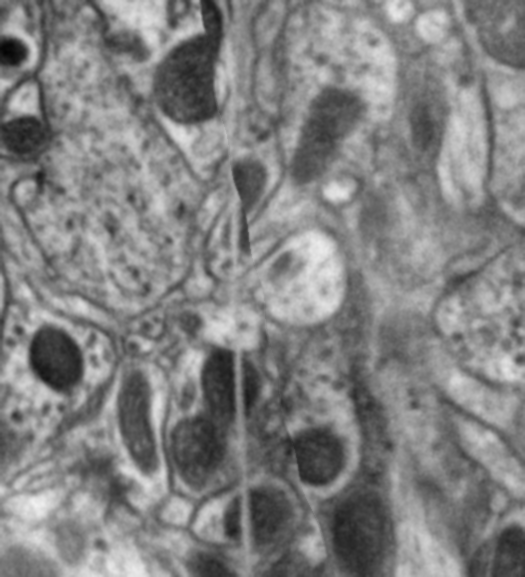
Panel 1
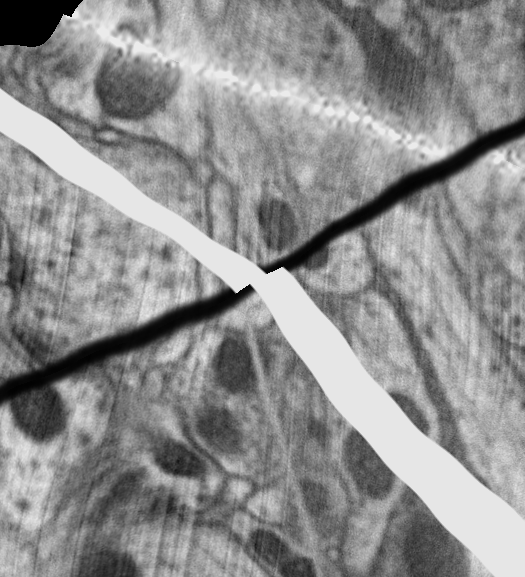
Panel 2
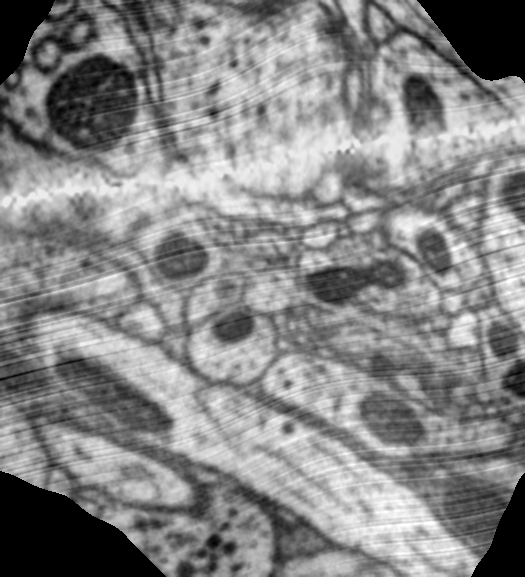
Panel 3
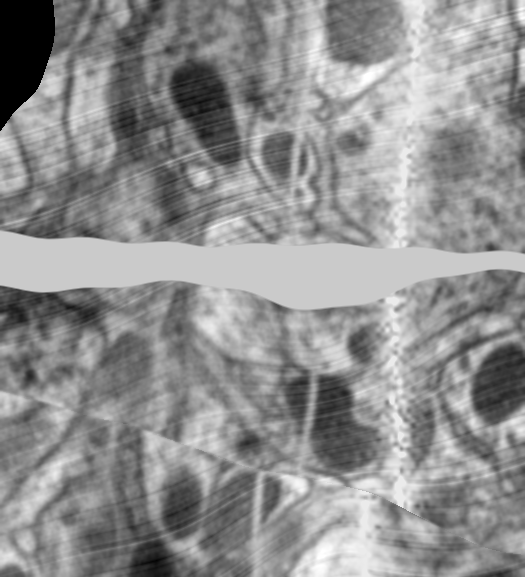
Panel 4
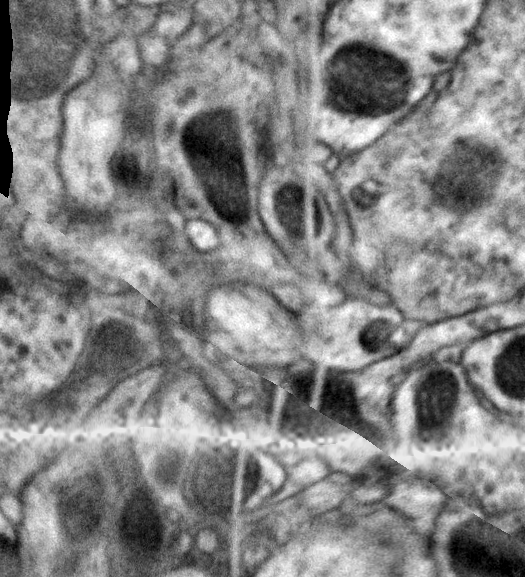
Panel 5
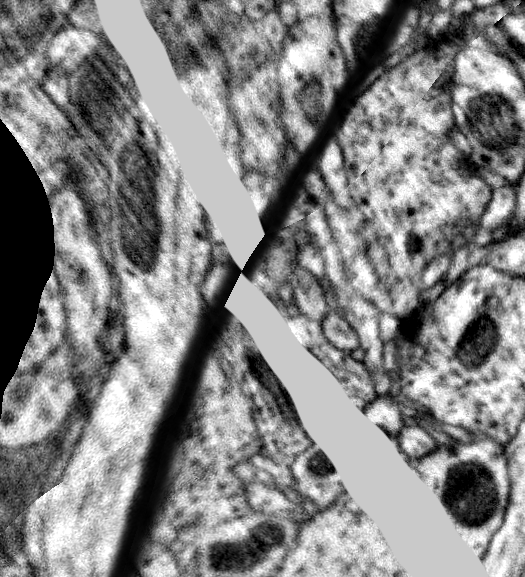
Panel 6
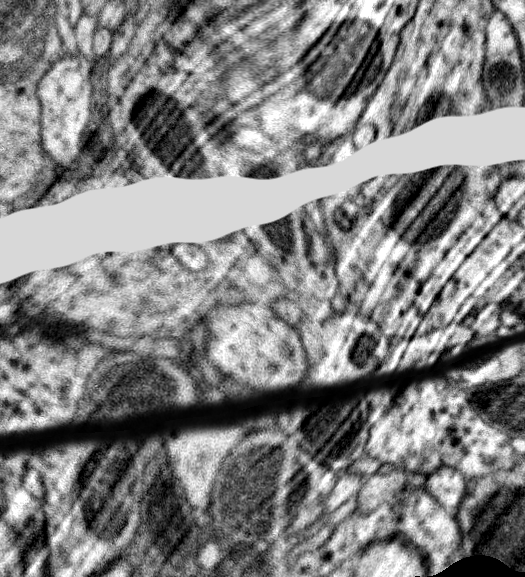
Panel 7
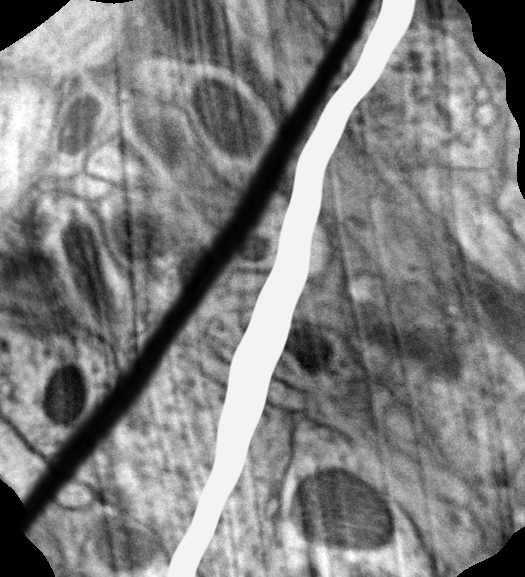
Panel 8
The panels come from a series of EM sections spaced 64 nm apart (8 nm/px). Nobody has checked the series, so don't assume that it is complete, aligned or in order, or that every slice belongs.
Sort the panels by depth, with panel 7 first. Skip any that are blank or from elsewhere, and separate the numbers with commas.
7, 5, 4, 1, 8, 2, 3, 6

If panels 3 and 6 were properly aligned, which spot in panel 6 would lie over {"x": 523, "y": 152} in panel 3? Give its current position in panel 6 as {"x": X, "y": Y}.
{"x": 504, "y": 471}

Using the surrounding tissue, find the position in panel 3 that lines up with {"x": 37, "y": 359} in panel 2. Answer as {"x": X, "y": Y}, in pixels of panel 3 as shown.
{"x": 347, "y": 37}

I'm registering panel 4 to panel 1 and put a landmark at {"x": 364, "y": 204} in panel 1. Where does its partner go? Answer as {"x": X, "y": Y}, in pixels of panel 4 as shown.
{"x": 182, "y": 188}

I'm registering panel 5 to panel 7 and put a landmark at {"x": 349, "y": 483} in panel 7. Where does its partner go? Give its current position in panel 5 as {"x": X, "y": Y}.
{"x": 297, "y": 481}

